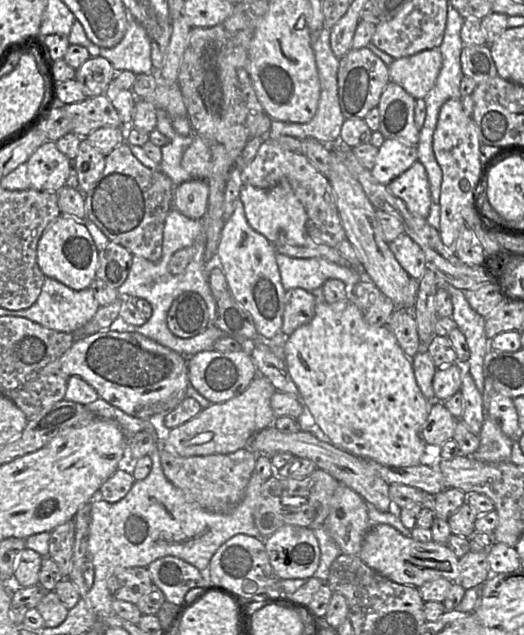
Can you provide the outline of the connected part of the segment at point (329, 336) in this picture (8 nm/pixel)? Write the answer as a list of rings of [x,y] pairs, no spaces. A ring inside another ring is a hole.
[[[349,298],[335,303],[318,299],[311,321],[288,336],[283,360],[300,392],[305,414],[312,417],[331,444],[364,460],[390,467],[415,466],[428,461],[429,448],[420,432],[428,417],[430,402],[417,384],[412,361],[389,328],[367,323]]]

